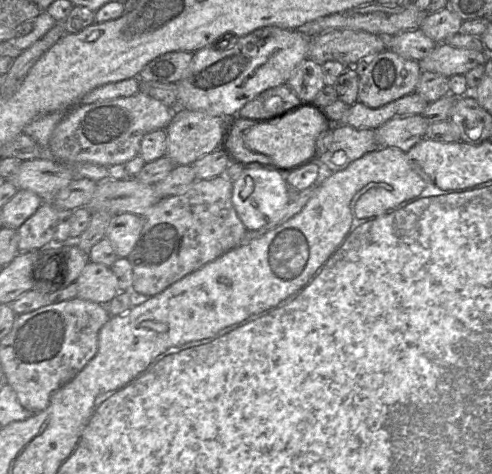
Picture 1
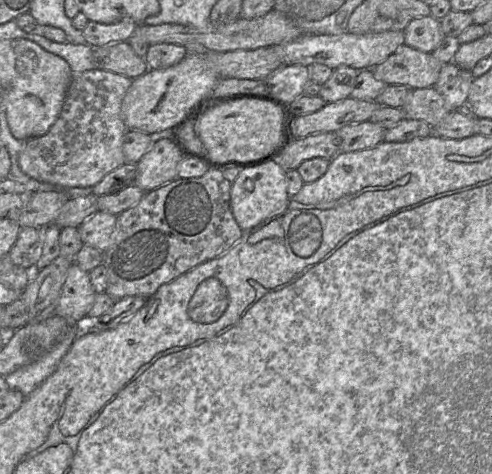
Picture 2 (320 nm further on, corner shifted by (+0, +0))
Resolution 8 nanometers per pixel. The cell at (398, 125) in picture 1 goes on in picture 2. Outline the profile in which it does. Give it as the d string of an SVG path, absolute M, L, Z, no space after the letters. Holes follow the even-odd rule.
M365 121L353 125L348 125L337 132L327 132L327 133L336 133L339 138L339 153L343 152L353 152L361 151L364 149L373 148L379 143L384 141L385 132L387 129L384 129L380 125L373 123L371 121Z

